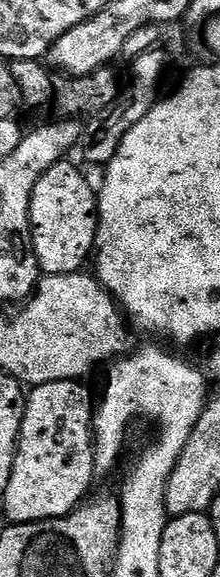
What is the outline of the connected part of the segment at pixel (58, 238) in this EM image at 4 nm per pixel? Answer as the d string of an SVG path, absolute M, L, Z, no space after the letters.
M72 160L61 161L51 167L35 183L35 191L31 195L31 223L30 231L33 232L33 250L37 256L37 266L42 274L54 277L64 273L76 273L84 270L85 260L90 260L97 243L97 199L98 190L89 186L89 181L72 165Z

